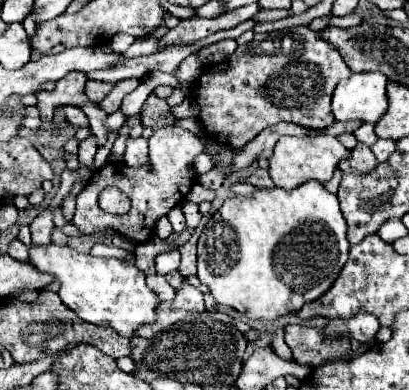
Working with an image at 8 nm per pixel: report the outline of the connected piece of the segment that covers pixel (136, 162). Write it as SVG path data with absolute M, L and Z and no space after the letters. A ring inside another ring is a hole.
M142 136L126 140L124 162L128 166L146 166L148 164L148 144L146 144L146 140Z

